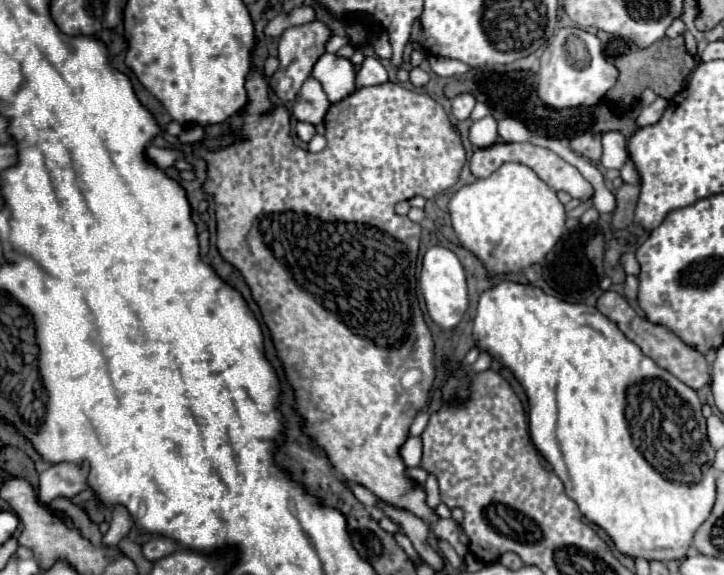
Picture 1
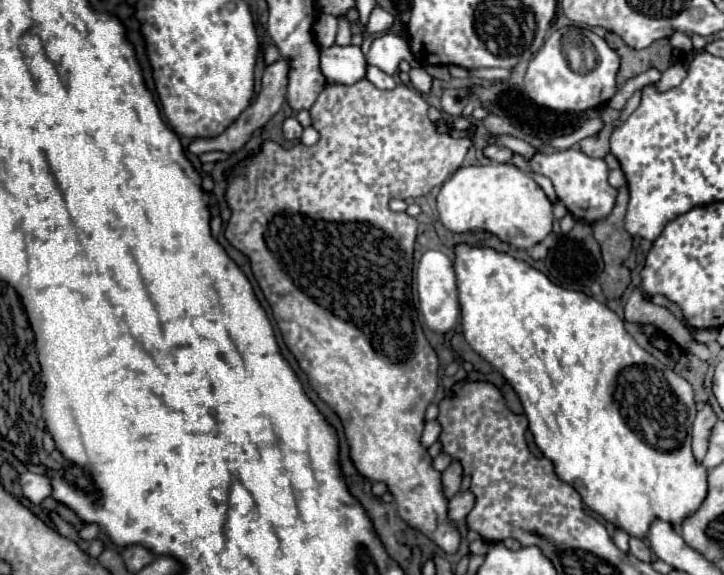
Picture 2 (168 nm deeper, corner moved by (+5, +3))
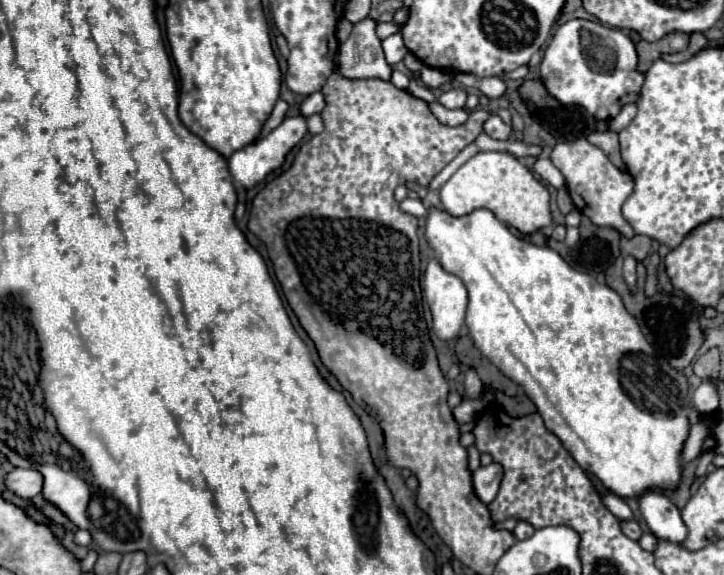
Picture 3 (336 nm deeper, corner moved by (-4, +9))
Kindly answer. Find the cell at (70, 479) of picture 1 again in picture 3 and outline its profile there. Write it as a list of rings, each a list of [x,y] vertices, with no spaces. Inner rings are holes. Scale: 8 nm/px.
[[[15,468],[15,470],[11,470],[11,472],[5,474],[5,486],[13,494],[31,500],[33,496],[37,496],[41,492],[41,488],[43,488],[43,476],[37,470]]]

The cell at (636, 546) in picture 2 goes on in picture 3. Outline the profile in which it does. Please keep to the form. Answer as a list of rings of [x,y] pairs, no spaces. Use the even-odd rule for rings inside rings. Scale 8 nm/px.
[[[621,520],[621,532],[631,540],[639,540],[639,536],[643,534],[635,520]]]

